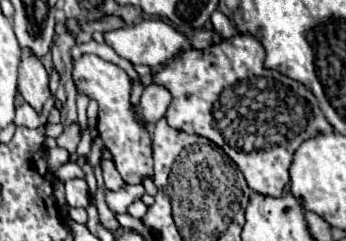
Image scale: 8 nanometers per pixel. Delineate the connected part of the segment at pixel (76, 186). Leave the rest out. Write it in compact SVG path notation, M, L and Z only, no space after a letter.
M69 179L65 181L65 195L67 195L67 203L69 207L89 207L89 187L85 183L85 179Z

